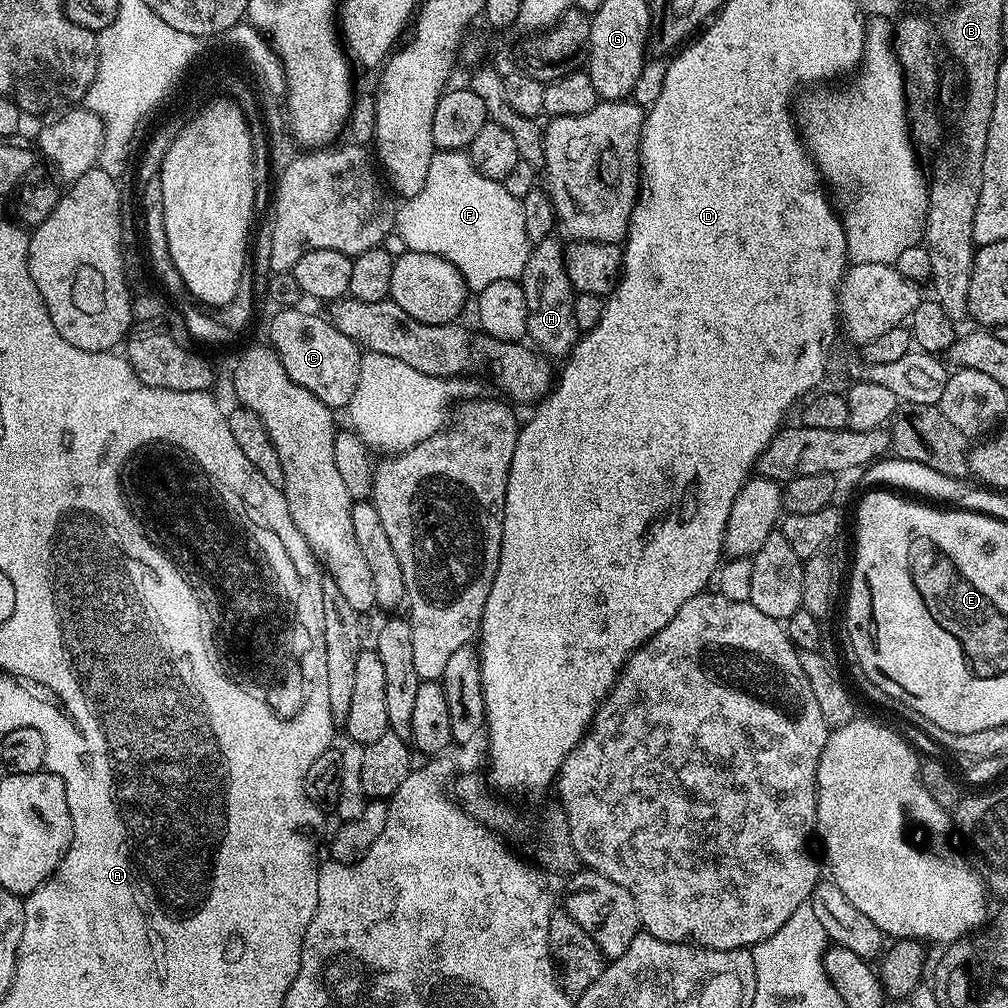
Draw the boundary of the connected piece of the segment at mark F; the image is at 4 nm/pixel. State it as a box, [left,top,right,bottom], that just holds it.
[395,150,530,294]

